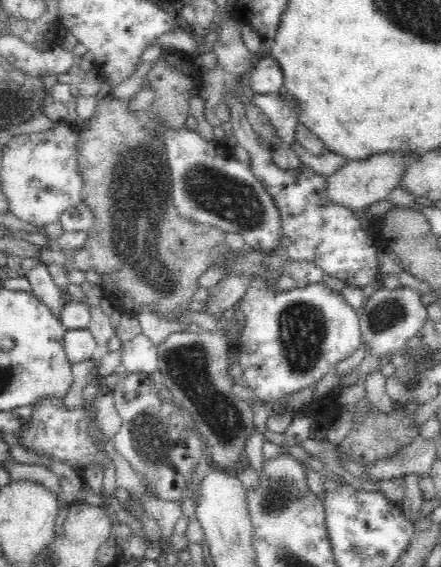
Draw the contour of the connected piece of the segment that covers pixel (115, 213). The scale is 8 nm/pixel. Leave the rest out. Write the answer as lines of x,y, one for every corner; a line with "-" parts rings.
161,47
159,59
144,77
144,83
151,86
155,96
155,101
149,103
149,109
133,114
128,109
128,100
112,98
107,108
96,104
89,121
79,130
77,163
85,183
81,189
81,202
93,214
93,225
87,229
85,243
69,255
64,255
58,248
41,249
41,246
25,241
25,258
39,256
43,263
51,261
65,271
93,270
99,274
104,298
112,301
119,313
155,312
159,317
173,321
181,311
189,308
202,273
230,250
224,240
226,232
205,224
194,224
178,212
172,196
166,149
158,137
161,130
185,128
185,120
190,116
188,102
201,89
202,72
194,65
194,58
189,54

